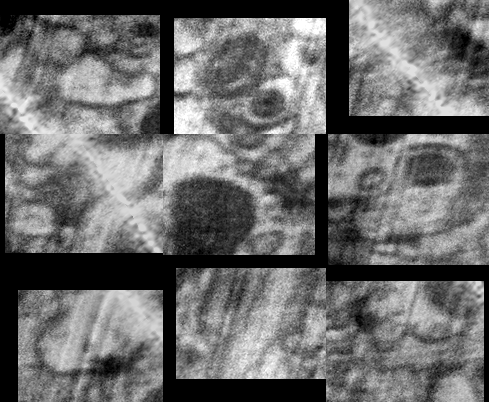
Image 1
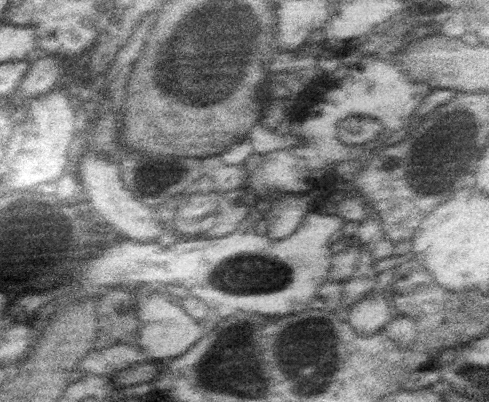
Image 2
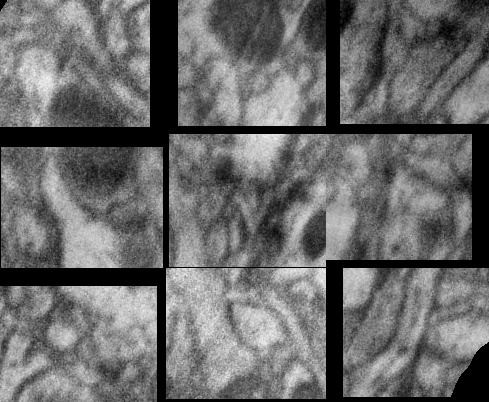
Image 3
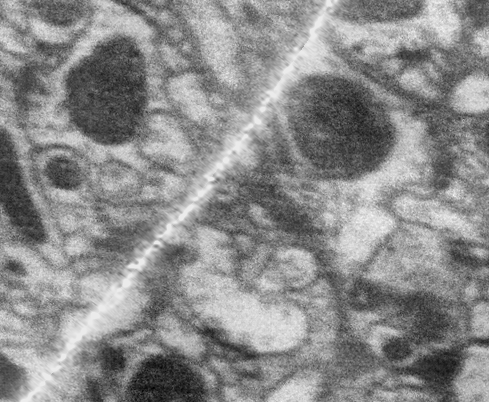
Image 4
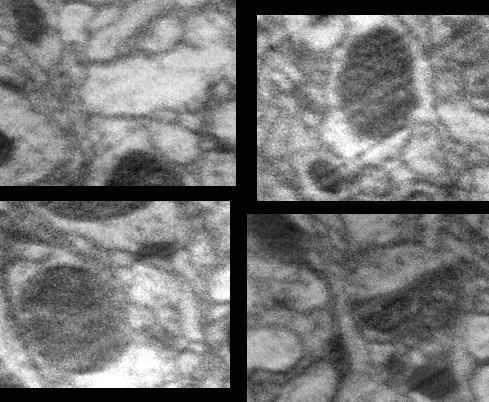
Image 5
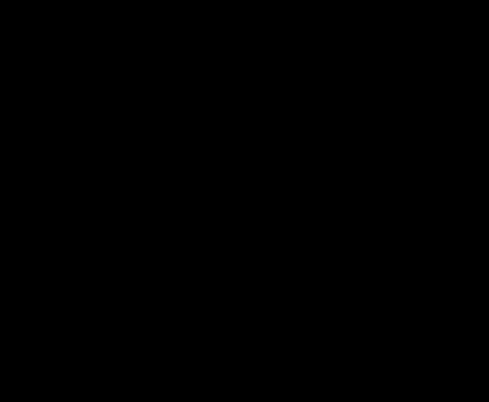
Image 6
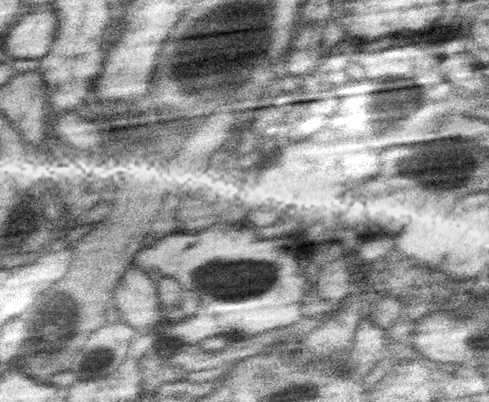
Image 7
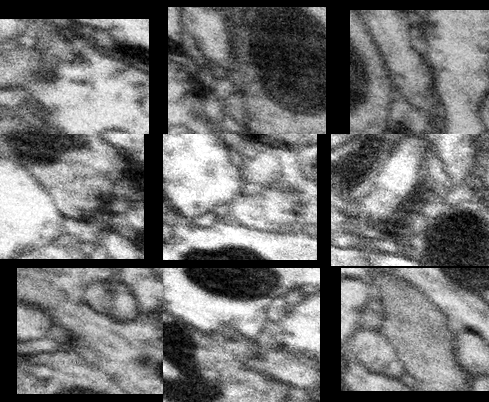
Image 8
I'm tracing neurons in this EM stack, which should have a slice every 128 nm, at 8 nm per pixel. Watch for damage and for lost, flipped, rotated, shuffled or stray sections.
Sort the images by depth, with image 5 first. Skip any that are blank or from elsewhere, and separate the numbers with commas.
5, 4, 1, 3, 7, 8, 2

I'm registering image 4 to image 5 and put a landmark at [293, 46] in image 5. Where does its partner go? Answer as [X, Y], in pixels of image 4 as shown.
[31, 40]

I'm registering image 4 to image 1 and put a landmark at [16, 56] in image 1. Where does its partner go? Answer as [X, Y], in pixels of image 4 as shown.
[151, 294]

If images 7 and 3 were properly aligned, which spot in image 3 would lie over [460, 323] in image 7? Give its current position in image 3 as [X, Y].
[484, 70]

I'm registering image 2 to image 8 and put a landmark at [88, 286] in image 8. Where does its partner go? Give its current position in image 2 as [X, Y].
[408, 310]

